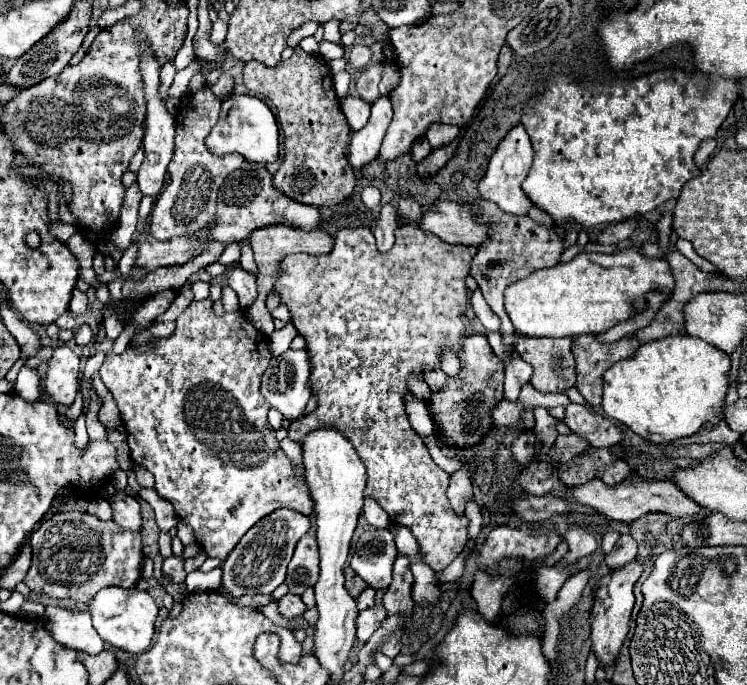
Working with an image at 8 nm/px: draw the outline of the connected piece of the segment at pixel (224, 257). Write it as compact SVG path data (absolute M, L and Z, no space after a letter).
M232 244L232 246L226 246L226 250L220 254L218 262L226 266L226 262L238 262L238 258L240 258L240 248L238 248L238 244Z

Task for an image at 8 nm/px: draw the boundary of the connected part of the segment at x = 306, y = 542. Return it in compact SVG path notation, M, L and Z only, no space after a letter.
M302 536L296 544L294 556L288 564L288 574L286 574L286 586L292 594L302 594L306 588L314 586L318 580L318 544L316 538Z

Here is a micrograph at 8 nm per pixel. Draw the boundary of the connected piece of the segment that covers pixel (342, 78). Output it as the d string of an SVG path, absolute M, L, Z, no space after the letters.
M346 70L336 72L334 86L336 86L336 94L338 94L338 96L346 96L346 92L348 92L348 72L346 72Z

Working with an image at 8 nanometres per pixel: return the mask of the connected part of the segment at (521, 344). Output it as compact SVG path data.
M518 336L516 350L524 356L526 362L534 366L532 386L540 392L564 392L576 382L576 360L572 354L574 338L534 338L534 336Z

